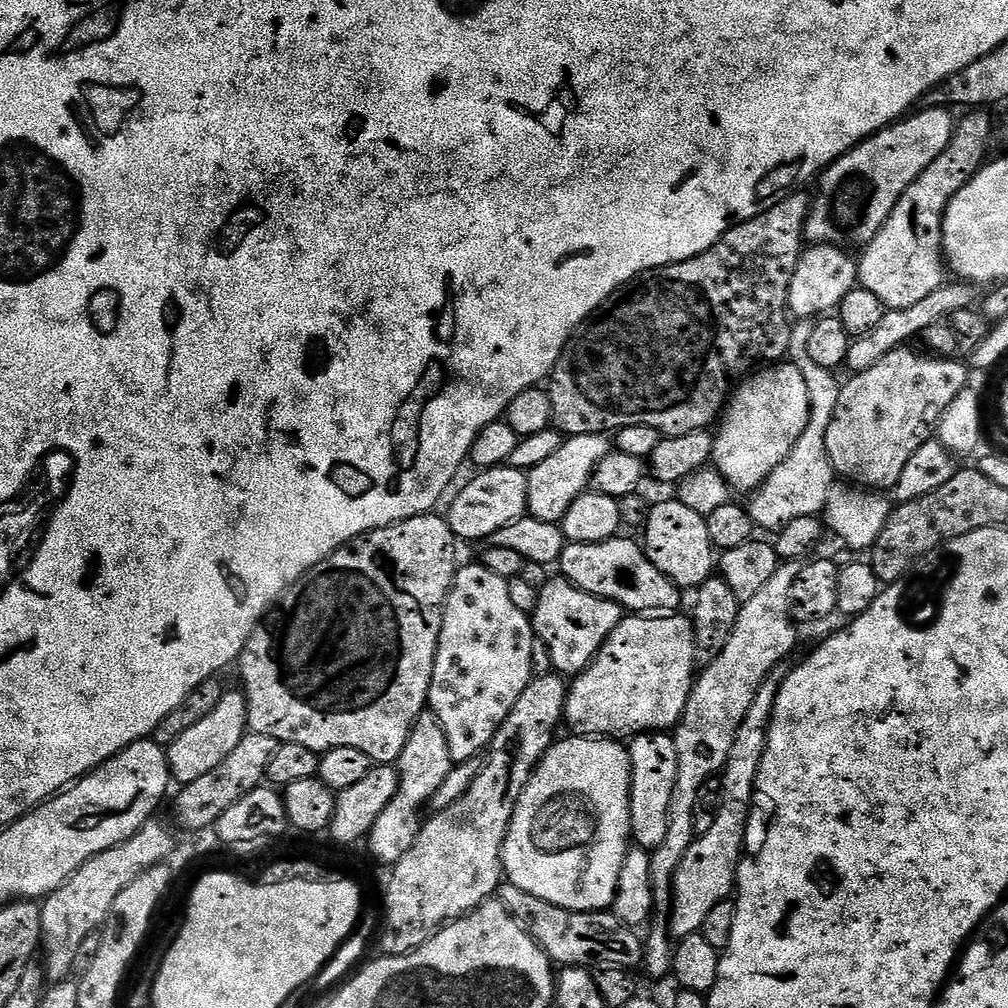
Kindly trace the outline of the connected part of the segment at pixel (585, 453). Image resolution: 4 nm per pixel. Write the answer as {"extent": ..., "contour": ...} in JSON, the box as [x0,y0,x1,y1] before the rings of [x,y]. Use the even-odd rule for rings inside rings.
{"extent":[526,434,610,524],"contour":[[[586,434],[585,436],[570,436],[562,446],[546,462],[527,469],[528,485],[526,498],[530,514],[542,522],[559,524],[560,520],[570,508],[570,502],[578,499],[583,492],[589,491],[592,483],[592,471],[610,450],[610,440],[604,434]]]}

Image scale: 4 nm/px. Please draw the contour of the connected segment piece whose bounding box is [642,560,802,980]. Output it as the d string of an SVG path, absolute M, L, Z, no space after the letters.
M798 560L781 562L774 570L774 575L756 591L754 598L741 603L738 622L734 622L734 630L730 630L726 646L722 646L719 654L695 677L686 710L674 729L678 778L674 782L674 795L670 797L670 822L666 839L662 846L650 852L654 915L647 929L648 937L645 935L642 940L643 971L648 971L656 980L662 979L664 975L667 977L672 970L674 941L668 930L668 916L672 913L672 883L682 858L686 858L686 850L690 850L698 835L696 803L700 800L700 791L715 772L716 775L723 773L726 758L730 758L730 746L734 746L734 737L738 735L738 726L742 726L742 718L746 718L754 702L754 694L758 694L758 686L762 686L770 670L774 670L778 662L788 660L796 648L798 624L792 618L790 589L794 586L794 578L798 578L801 566Z

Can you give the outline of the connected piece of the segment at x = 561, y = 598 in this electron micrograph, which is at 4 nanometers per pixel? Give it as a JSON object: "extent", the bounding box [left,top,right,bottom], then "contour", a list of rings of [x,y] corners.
{"extent":[530,578,622,678],"contour":[[[550,578],[539,591],[538,606],[530,614],[532,631],[536,639],[546,642],[546,650],[550,650],[550,662],[553,669],[565,678],[575,678],[587,668],[588,663],[598,654],[598,650],[606,642],[606,638],[618,626],[622,619],[622,609],[613,600],[603,600],[589,592],[583,592],[563,578]]]}

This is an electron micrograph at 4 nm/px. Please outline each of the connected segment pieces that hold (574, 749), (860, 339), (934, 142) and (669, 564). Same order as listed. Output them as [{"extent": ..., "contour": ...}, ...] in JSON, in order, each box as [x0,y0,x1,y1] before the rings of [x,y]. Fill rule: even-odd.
[{"extent":[502,735,632,912],"contour":[[[569,735],[569,740],[557,739],[549,748],[548,753],[540,759],[540,764],[532,771],[530,782],[526,790],[516,803],[514,818],[508,827],[508,836],[504,840],[502,855],[504,857],[504,874],[507,883],[518,886],[518,890],[526,890],[526,894],[534,894],[534,898],[542,898],[542,902],[550,902],[559,908],[571,912],[602,912],[611,909],[616,901],[618,878],[622,874],[622,862],[626,858],[632,827],[630,826],[630,778],[632,777],[632,763],[627,747],[616,738],[593,738],[590,736]]]},{"extent":[846,282,982,374],"contour":[[[951,282],[940,284],[938,290],[934,290],[934,294],[930,294],[927,298],[921,298],[914,306],[887,309],[878,321],[878,326],[874,326],[874,330],[870,330],[870,334],[862,334],[853,339],[846,361],[847,371],[850,370],[849,373],[855,374],[870,370],[870,366],[882,362],[882,358],[886,354],[890,354],[890,350],[905,347],[912,342],[915,336],[917,339],[923,334],[931,324],[940,321],[945,314],[954,314],[954,310],[966,310],[981,299],[982,292],[977,285],[967,282],[952,283],[956,284],[951,284]]]},{"extent":[804,107,958,250],"contour":[[[939,107],[928,108],[925,112],[916,110],[905,115],[896,123],[889,124],[881,132],[874,133],[855,148],[851,148],[845,156],[839,156],[820,173],[818,183],[821,192],[811,197],[808,217],[804,222],[804,239],[809,245],[832,244],[841,250],[860,250],[876,237],[886,218],[894,214],[894,206],[898,206],[902,194],[906,194],[908,187],[925,172],[930,162],[934,162],[934,158],[938,158],[938,154],[942,154],[942,150],[950,146],[958,120],[955,115],[952,117],[948,113],[951,111],[947,107]]]},{"extent":[642,498,714,590],"contour":[[[677,498],[651,505],[642,535],[642,547],[648,560],[654,562],[654,566],[658,566],[658,570],[662,570],[662,574],[666,574],[666,578],[673,580],[681,590],[695,590],[713,575],[714,549],[704,516],[684,506]]]}]

